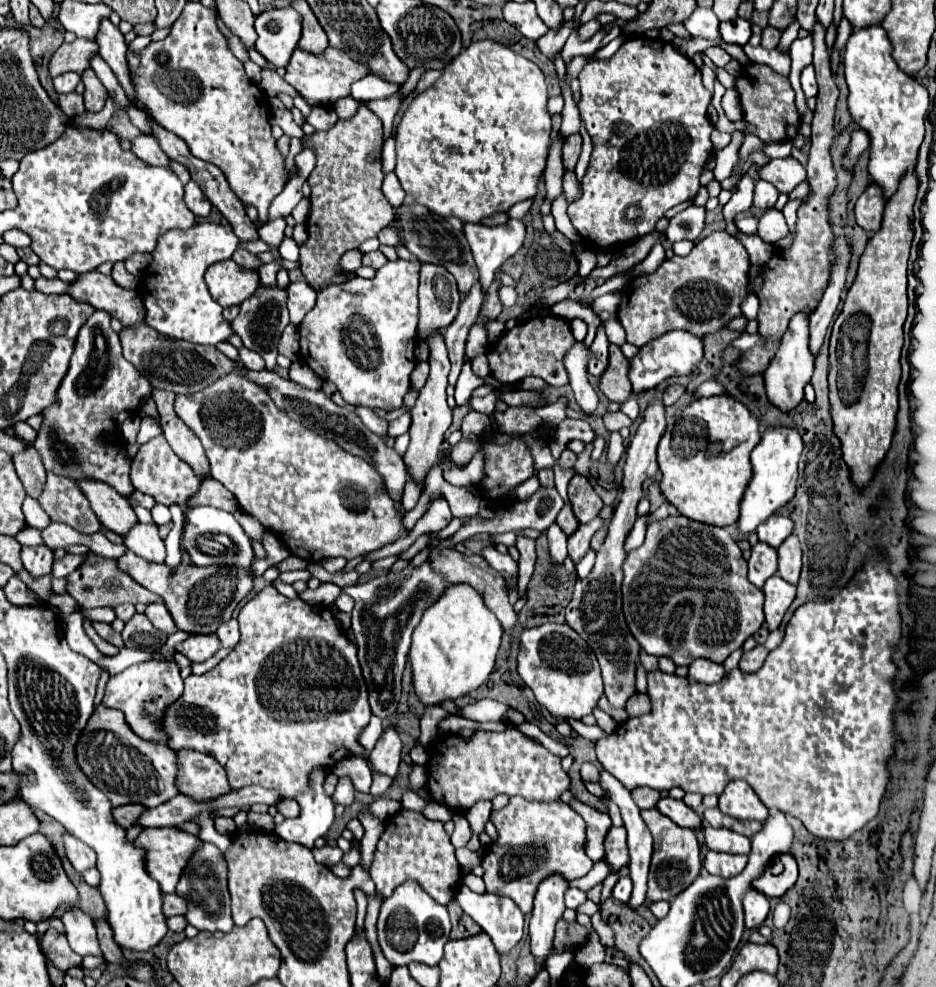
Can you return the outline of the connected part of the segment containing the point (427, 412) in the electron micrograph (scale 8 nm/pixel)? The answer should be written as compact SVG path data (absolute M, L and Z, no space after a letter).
M432 334L430 336L430 376L424 384L424 388L418 394L418 400L414 408L410 410L412 414L412 426L410 426L410 446L404 454L404 464L408 474L414 478L414 482L424 482L428 470L438 462L438 450L444 440L446 430L452 424L452 410L446 404L446 386L448 386L448 372L450 372L450 362L448 362L448 352L444 346L444 336L442 334Z

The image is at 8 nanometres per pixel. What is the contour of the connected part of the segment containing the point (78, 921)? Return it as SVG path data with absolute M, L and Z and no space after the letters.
M70 908L60 916L64 928L66 928L66 936L70 942L70 948L74 952L78 952L80 956L100 956L100 946L98 946L98 938L96 938L96 928L92 918L82 912L80 908Z

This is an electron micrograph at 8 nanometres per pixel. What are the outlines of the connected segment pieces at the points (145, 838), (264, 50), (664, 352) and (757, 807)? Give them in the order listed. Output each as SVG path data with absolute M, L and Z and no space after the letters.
M146 828L134 840L134 846L142 846L142 850L146 848L146 872L160 884L162 892L174 892L182 868L186 866L188 858L200 844L202 844L200 838L176 828Z
M294 8L264 10L254 22L258 40L254 48L274 66L284 68L290 62L294 48L302 34L302 18Z
M672 330L662 334L662 338L654 338L654 342L648 342L638 350L638 354L630 360L630 384L634 394L642 394L646 390L656 388L662 380L670 376L686 376L690 374L698 362L702 360L702 340L694 334L688 334L684 330Z
M732 780L724 792L720 794L718 808L738 820L760 820L764 822L768 816L766 806L760 802L752 786L744 780Z

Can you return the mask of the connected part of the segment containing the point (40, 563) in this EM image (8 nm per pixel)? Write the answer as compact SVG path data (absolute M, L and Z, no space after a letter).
M24 546L22 548L22 564L30 572L32 578L48 576L52 570L52 560L54 560L54 554L48 546L36 546L36 548Z

